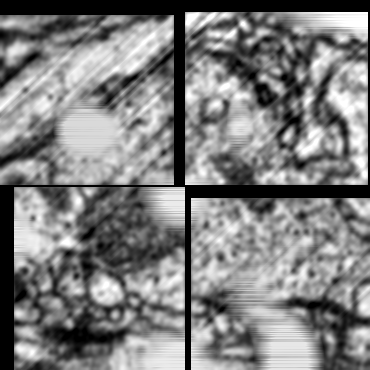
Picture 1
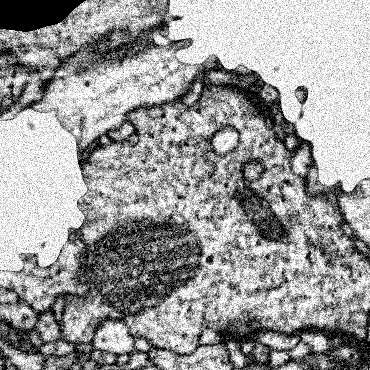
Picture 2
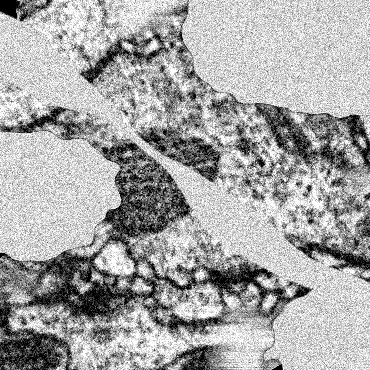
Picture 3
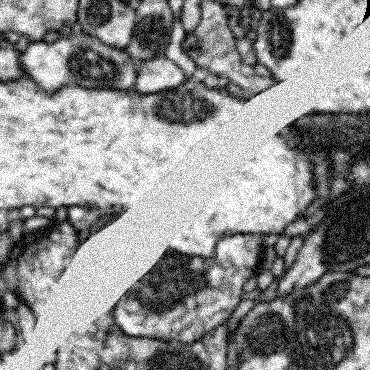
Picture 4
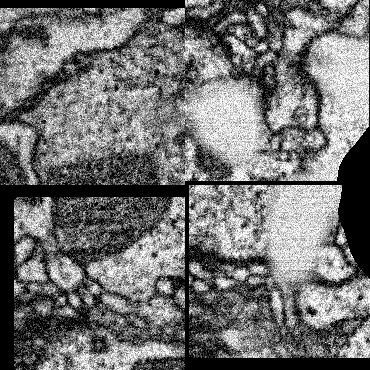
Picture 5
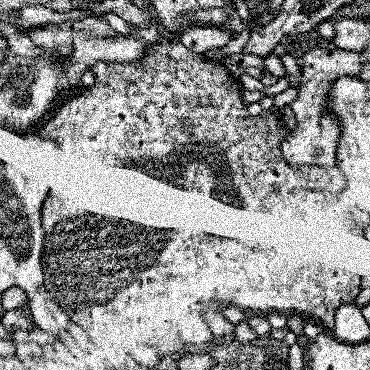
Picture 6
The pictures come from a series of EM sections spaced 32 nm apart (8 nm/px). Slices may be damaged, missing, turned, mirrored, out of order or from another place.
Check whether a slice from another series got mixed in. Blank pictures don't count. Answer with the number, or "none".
4

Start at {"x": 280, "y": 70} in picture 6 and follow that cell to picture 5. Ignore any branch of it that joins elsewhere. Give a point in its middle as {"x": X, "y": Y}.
{"x": 257, "y": 23}

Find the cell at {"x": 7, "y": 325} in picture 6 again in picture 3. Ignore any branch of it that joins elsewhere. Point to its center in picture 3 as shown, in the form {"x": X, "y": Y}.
{"x": 188, "y": 157}

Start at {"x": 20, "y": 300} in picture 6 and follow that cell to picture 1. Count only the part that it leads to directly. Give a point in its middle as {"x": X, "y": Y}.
{"x": 60, "y": 260}

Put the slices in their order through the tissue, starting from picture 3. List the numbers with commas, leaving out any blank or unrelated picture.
3, 2, 1, 5, 6

